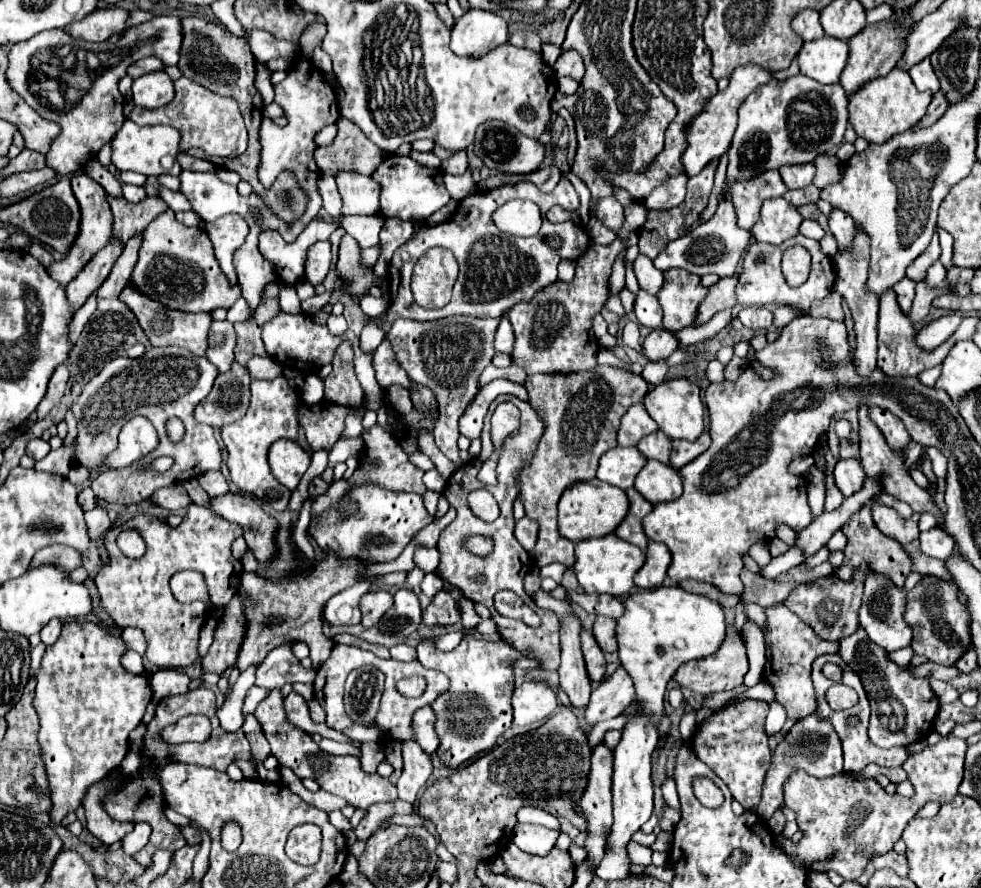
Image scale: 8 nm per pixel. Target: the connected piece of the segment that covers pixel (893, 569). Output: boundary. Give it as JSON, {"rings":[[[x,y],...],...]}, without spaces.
{"rings":[[[864,506],[856,516],[850,518],[850,522],[846,524],[846,528],[842,528],[842,532],[848,538],[848,546],[844,550],[844,562],[842,562],[842,566],[846,566],[846,564],[850,564],[850,566],[862,566],[862,564],[866,564],[866,566],[870,566],[876,572],[890,574],[890,578],[894,580],[894,584],[904,586],[904,580],[912,572],[912,564],[914,562],[912,562],[910,554],[904,550],[904,546],[900,542],[884,536],[876,528],[876,524],[872,520],[872,512],[870,512],[868,506]]]}

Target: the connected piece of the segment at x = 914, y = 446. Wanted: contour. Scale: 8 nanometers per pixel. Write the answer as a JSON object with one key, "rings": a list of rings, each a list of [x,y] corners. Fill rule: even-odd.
{"rings":[[[911,441],[909,448],[906,452],[906,458],[904,460],[904,465],[906,468],[911,468],[912,464],[920,458],[924,446]]]}

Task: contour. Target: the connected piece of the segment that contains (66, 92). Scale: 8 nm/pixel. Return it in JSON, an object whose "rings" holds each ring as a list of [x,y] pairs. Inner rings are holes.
{"rings":[[[154,16],[146,24],[132,26],[116,44],[74,40],[58,28],[10,46],[10,64],[6,70],[8,84],[42,118],[54,120],[62,126],[60,136],[52,142],[52,148],[46,154],[48,166],[64,176],[82,172],[84,164],[98,154],[124,122],[124,98],[118,92],[118,82],[126,76],[128,66],[144,56],[160,56],[166,66],[178,64],[182,38],[182,22],[178,16]],[[48,80],[58,82],[56,90],[50,90]]]}

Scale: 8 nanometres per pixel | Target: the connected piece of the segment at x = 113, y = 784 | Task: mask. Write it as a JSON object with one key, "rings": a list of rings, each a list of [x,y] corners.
{"rings":[[[120,775],[115,780],[107,777],[96,782],[94,786],[90,786],[90,790],[86,792],[86,798],[82,802],[86,808],[88,830],[92,836],[102,840],[102,844],[114,844],[114,842],[122,840],[134,828],[134,822],[118,822],[118,820],[110,818],[106,814],[106,810],[102,808],[102,798],[106,798],[106,794],[119,788],[123,779],[124,776]]]}

